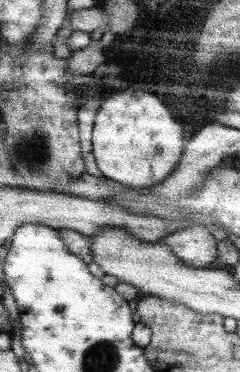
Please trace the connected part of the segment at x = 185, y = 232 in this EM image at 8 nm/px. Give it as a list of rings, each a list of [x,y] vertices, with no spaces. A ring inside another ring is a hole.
[[[193,225],[193,227],[187,227],[187,229],[179,229],[177,233],[171,233],[165,239],[165,243],[175,251],[175,255],[179,255],[191,267],[213,267],[213,265],[217,265],[219,241],[213,237],[213,231],[209,227]]]

